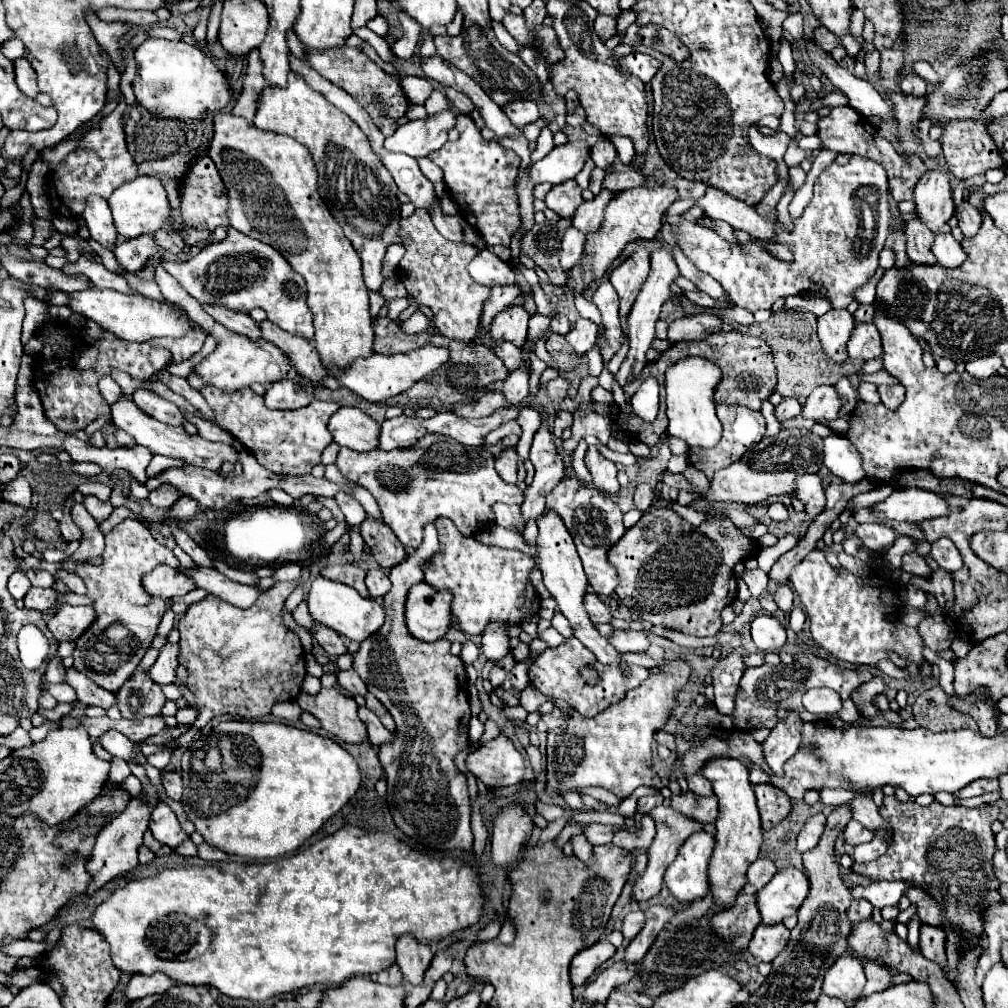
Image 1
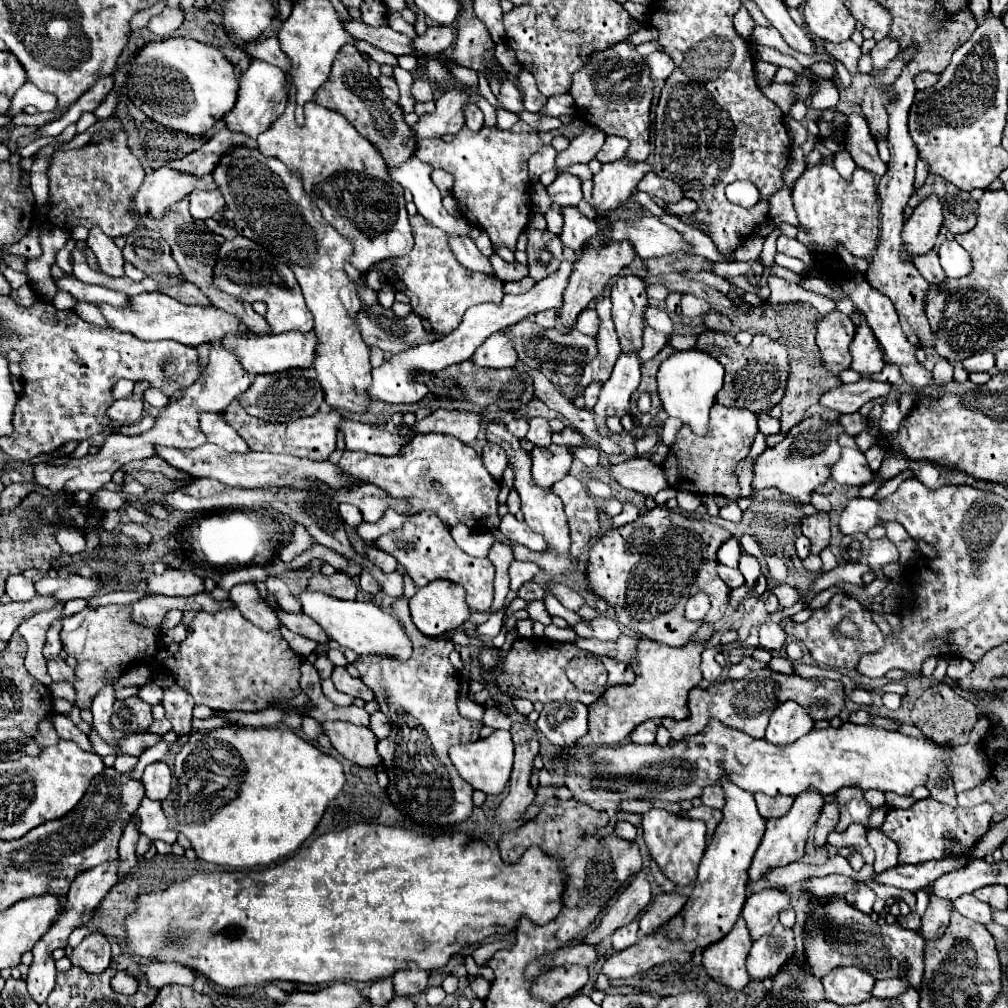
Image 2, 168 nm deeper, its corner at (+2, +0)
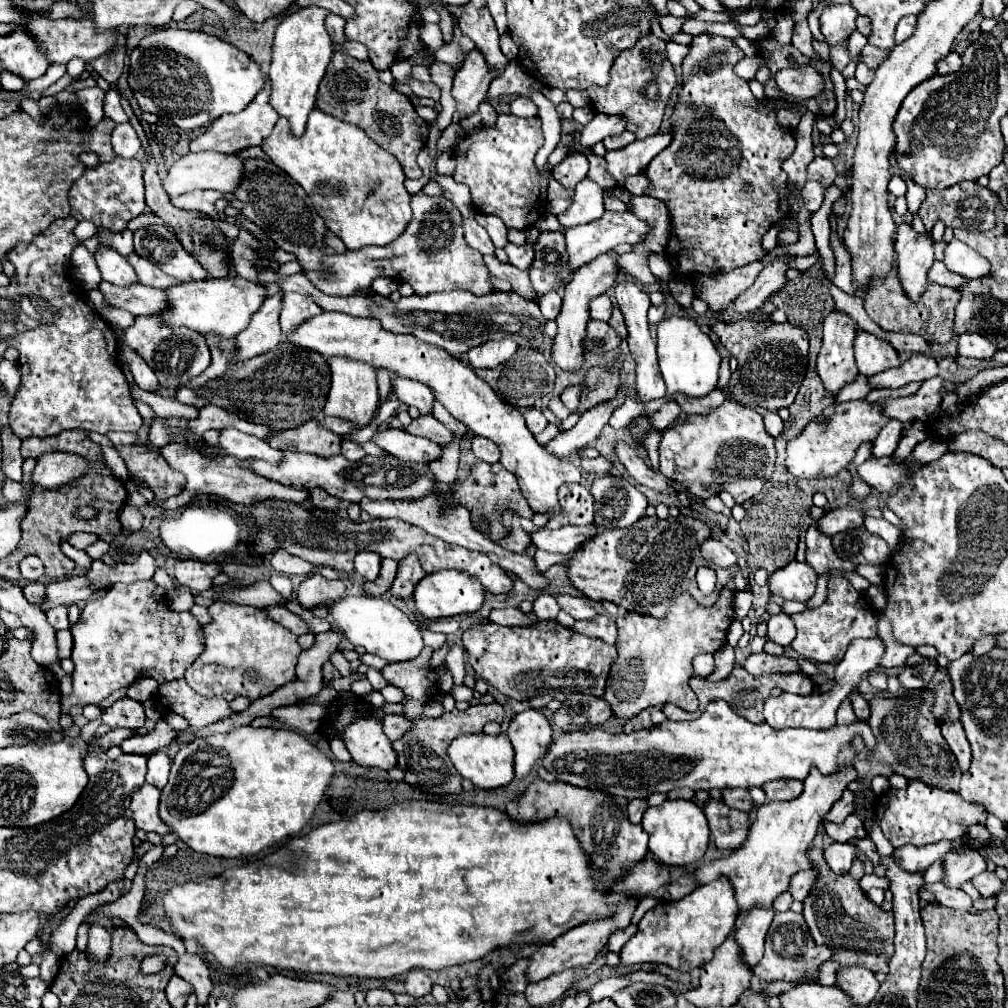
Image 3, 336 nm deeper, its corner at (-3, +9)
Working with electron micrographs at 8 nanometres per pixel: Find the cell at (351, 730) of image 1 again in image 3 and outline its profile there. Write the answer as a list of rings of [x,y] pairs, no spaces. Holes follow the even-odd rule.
[[[357,718],[345,732],[343,742],[351,752],[351,758],[361,766],[377,766],[383,770],[395,768],[395,750],[381,730],[381,722],[375,718]]]

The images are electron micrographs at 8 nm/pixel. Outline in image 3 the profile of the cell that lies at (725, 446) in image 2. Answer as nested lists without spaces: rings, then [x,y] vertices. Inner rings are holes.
[[[725,400],[719,408],[711,410],[709,414],[693,414],[687,416],[687,420],[683,420],[681,424],[667,428],[663,432],[659,456],[661,456],[661,474],[683,484],[691,494],[705,500],[713,494],[719,494],[721,490],[727,490],[729,494],[733,494],[737,504],[743,504],[747,498],[759,494],[765,480],[771,478],[775,464],[775,440],[765,432],[761,414],[733,400]]]

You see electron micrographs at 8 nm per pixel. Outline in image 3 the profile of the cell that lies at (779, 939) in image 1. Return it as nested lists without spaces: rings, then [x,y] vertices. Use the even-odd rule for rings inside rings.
[[[777,912],[771,928],[767,932],[765,938],[765,954],[761,958],[761,962],[753,968],[753,974],[763,980],[763,982],[775,982],[775,980],[799,980],[803,978],[803,974],[817,974],[819,964],[823,964],[825,960],[829,960],[831,952],[825,946],[817,946],[813,942],[813,938],[809,936],[807,924],[803,920],[803,914],[795,914],[795,912]]]

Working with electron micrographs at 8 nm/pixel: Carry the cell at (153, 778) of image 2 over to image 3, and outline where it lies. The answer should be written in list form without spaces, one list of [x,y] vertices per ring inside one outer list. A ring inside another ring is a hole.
[[[153,752],[149,756],[149,770],[147,770],[147,782],[157,786],[157,788],[165,788],[167,778],[169,778],[169,770],[171,770],[171,758],[165,752]]]

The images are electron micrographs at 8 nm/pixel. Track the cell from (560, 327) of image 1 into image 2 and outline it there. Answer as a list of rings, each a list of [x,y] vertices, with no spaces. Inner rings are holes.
[[[552,309],[552,311],[544,311],[544,313],[538,313],[534,319],[536,319],[536,323],[538,323],[540,327],[550,329],[550,327],[556,327],[556,321],[558,321],[558,311],[556,311],[556,309]]]

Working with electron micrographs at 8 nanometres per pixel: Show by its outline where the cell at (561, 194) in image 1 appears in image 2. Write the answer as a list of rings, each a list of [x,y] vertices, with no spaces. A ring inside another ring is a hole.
[[[558,173],[552,185],[548,185],[550,199],[556,207],[568,207],[568,205],[578,205],[582,201],[582,189],[580,189],[580,179],[570,173]]]

